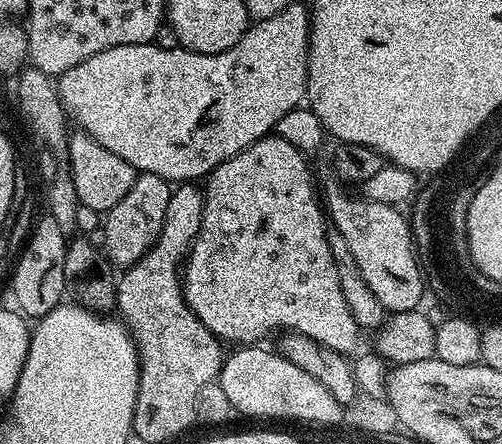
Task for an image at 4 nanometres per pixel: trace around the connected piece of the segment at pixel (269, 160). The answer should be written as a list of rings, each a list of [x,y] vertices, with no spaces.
[[[267,137],[256,141],[248,149],[236,153],[228,161],[224,161],[215,171],[211,171],[204,183],[204,217],[200,225],[198,238],[194,240],[194,246],[184,263],[184,274],[181,276],[182,293],[186,296],[186,304],[193,309],[194,315],[204,321],[204,325],[219,340],[235,339],[238,345],[254,345],[259,342],[261,335],[269,331],[307,335],[312,341],[320,341],[320,345],[328,345],[328,349],[350,353],[358,343],[360,328],[349,312],[348,304],[344,299],[343,290],[340,287],[340,278],[337,276],[336,262],[332,259],[332,252],[328,247],[325,229],[328,224],[324,214],[320,195],[314,192],[314,179],[310,176],[310,167],[306,164],[307,156],[299,151],[288,141],[277,137]]]

